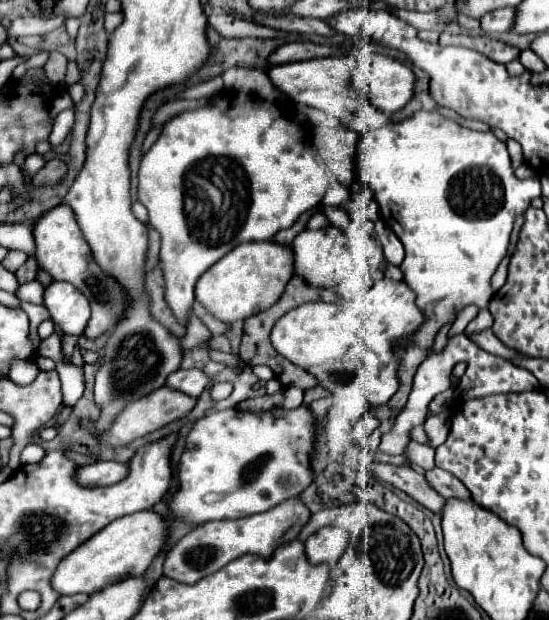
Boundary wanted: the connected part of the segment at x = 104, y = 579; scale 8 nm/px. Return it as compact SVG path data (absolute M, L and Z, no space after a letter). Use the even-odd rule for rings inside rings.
M143 510L117 518L109 526L99 530L95 536L91 536L87 542L77 546L57 564L51 576L51 586L61 596L71 596L71 594L91 596L111 584L123 582L127 578L135 578L149 568L149 564L161 550L165 536L167 536L167 524L153 510L147 512Z

